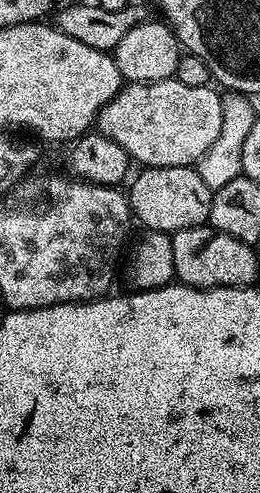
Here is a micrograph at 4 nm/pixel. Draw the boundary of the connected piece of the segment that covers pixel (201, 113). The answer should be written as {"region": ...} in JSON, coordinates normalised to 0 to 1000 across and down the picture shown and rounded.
{"region":[[[673,158],[631,160],[608,168],[496,168],[469,174],[450,195],[388,223],[388,231],[365,243],[365,258],[377,268],[427,278],[500,318],[515,333],[546,341],[565,339],[723,339],[754,333],[796,302],[842,278],[842,262],[858,245],[850,227],[854,195],[815,185],[815,174],[735,178],[704,172]]]}

